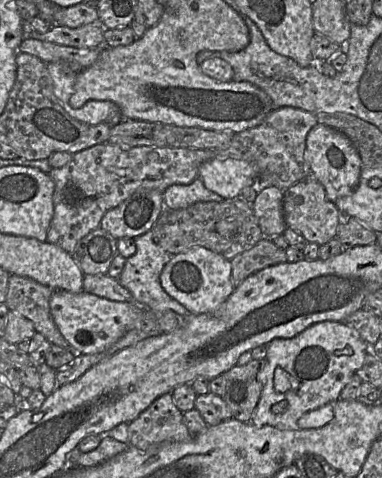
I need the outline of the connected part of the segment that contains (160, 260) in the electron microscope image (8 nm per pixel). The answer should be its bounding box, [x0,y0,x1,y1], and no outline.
[117,230,189,317]

